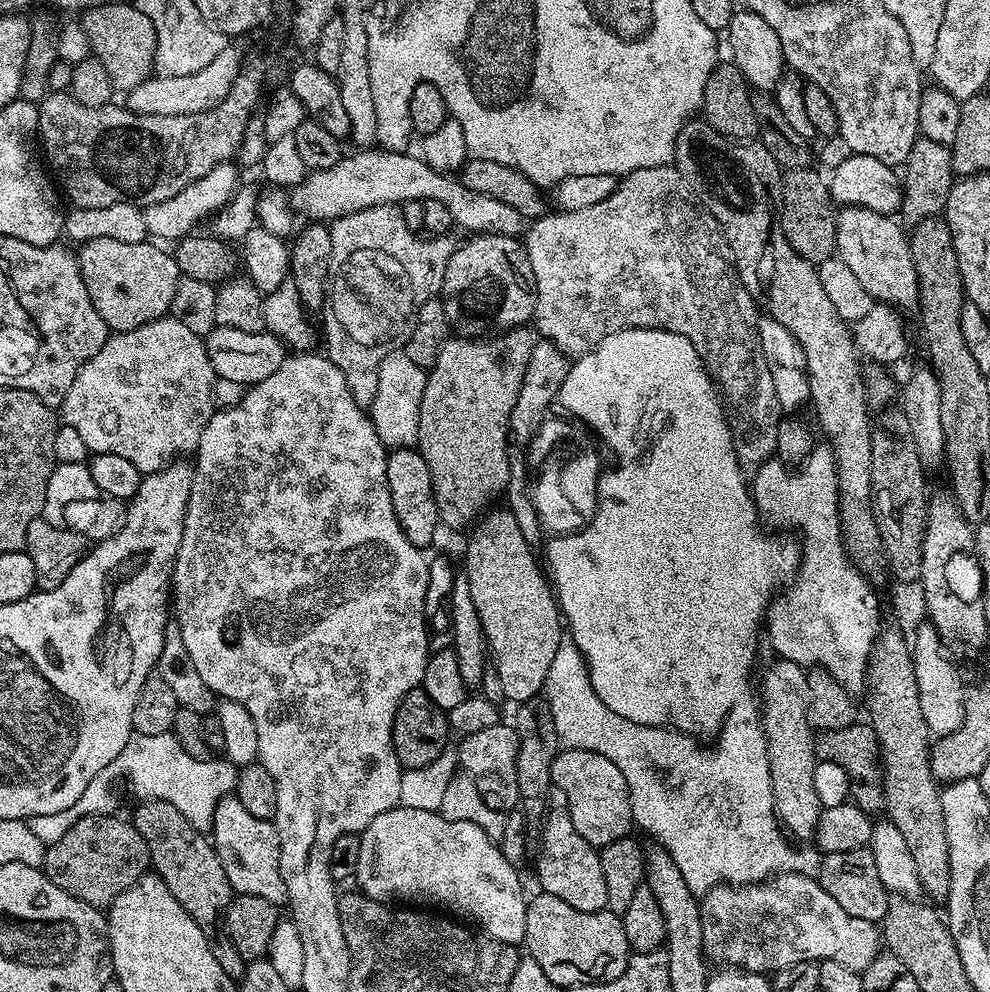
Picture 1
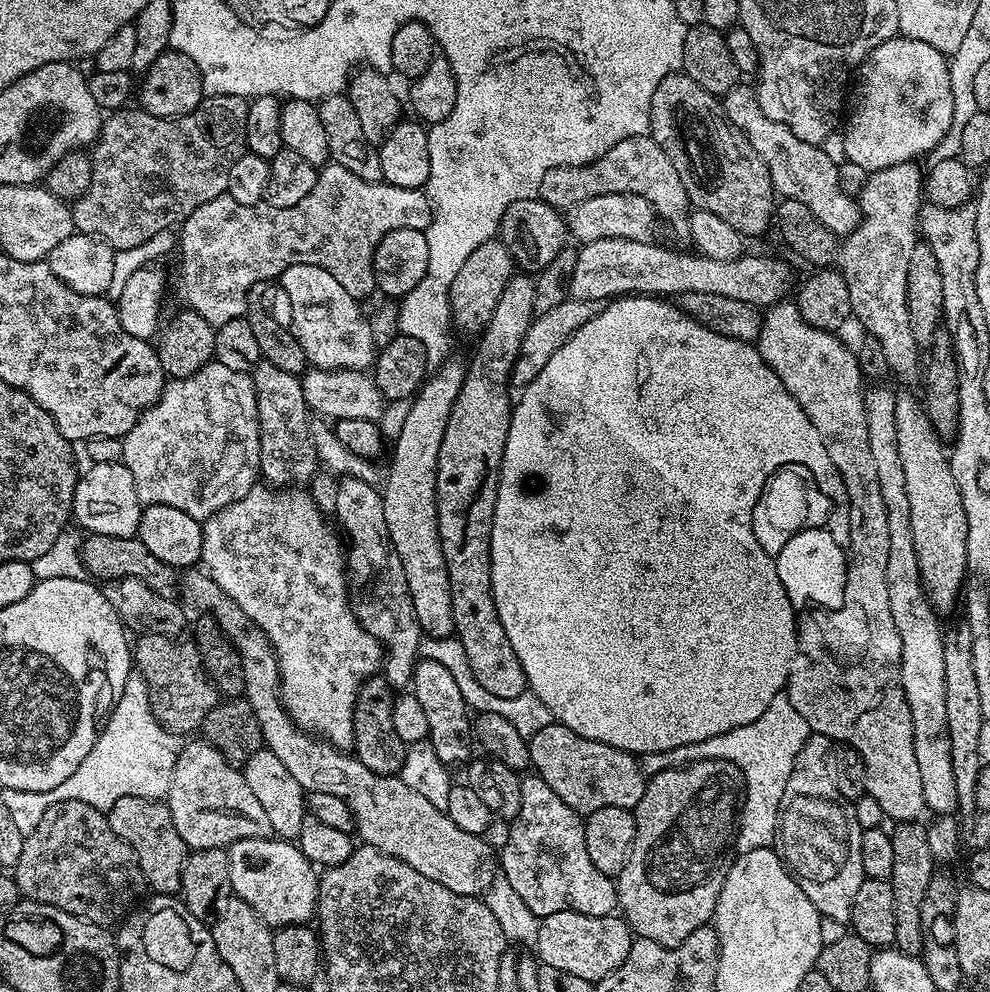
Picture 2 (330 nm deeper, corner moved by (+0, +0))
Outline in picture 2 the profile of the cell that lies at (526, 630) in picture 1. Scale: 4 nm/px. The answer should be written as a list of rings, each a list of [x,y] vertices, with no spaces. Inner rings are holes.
[[[514,274],[510,282],[506,282],[502,295],[498,298],[498,306],[494,306],[494,314],[490,314],[490,322],[486,322],[484,331],[479,333],[476,353],[473,354],[472,361],[467,361],[462,390],[452,407],[450,422],[446,422],[446,434],[442,434],[442,450],[438,450],[436,463],[436,517],[442,554],[446,558],[446,574],[450,574],[450,598],[456,627],[454,635],[462,642],[470,670],[474,678],[478,678],[482,690],[490,690],[490,694],[498,698],[518,698],[528,688],[522,662],[518,662],[518,654],[514,654],[514,646],[510,646],[510,638],[506,638],[506,630],[502,630],[502,622],[494,606],[488,539],[492,533],[494,506],[498,498],[500,463],[514,407],[513,401],[508,401],[512,364],[518,358],[518,350],[522,350],[522,338],[526,338],[526,330],[537,315],[534,306],[535,289],[536,281],[528,274]]]

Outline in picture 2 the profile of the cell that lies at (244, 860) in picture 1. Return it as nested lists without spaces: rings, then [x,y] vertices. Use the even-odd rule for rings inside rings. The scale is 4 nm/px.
[[[191,740],[181,747],[166,797],[174,830],[178,830],[182,842],[190,850],[227,849],[240,839],[267,837],[272,832],[270,818],[266,818],[266,810],[262,810],[250,786],[246,786],[243,771],[207,740]]]

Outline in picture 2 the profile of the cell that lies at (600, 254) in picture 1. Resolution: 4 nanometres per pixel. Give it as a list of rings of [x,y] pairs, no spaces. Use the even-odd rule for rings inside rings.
[[[651,135],[626,138],[618,142],[618,146],[606,150],[602,158],[589,164],[549,168],[546,178],[542,178],[540,183],[539,199],[545,200],[552,208],[567,210],[586,198],[611,192],[644,196],[663,223],[665,220],[672,228],[687,229],[690,201],[686,186],[682,186],[682,178],[678,178],[674,162],[666,158],[662,146],[658,146],[658,142]]]

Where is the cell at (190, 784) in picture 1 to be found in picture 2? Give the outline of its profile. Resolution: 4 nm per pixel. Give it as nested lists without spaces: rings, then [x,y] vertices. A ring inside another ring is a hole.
[[[133,670],[100,729],[100,737],[90,746],[90,754],[86,754],[82,766],[62,782],[64,792],[68,792],[68,796],[80,796],[78,802],[101,810],[112,808],[118,798],[127,796],[164,800],[181,747],[181,737],[165,730],[158,718],[154,718],[146,682]]]

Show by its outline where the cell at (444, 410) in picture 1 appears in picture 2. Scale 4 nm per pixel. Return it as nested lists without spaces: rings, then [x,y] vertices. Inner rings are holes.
[[[493,238],[482,242],[470,258],[462,265],[462,270],[454,278],[450,286],[450,310],[455,331],[473,332],[479,334],[484,331],[486,322],[490,322],[490,314],[494,314],[494,306],[498,306],[498,298],[506,282],[514,275],[514,261],[510,250],[506,250],[504,241]]]

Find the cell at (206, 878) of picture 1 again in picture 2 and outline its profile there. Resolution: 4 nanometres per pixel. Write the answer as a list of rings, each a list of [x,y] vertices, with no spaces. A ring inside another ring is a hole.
[[[127,796],[126,798],[118,798],[118,802],[114,802],[114,806],[107,809],[106,815],[110,822],[110,830],[114,830],[114,834],[118,834],[118,838],[125,840],[134,850],[134,854],[138,858],[138,866],[142,866],[145,885],[153,893],[161,896],[176,896],[182,882],[184,859],[187,858],[190,849],[182,842],[178,830],[174,830],[174,818],[170,818],[167,803],[164,800]]]

